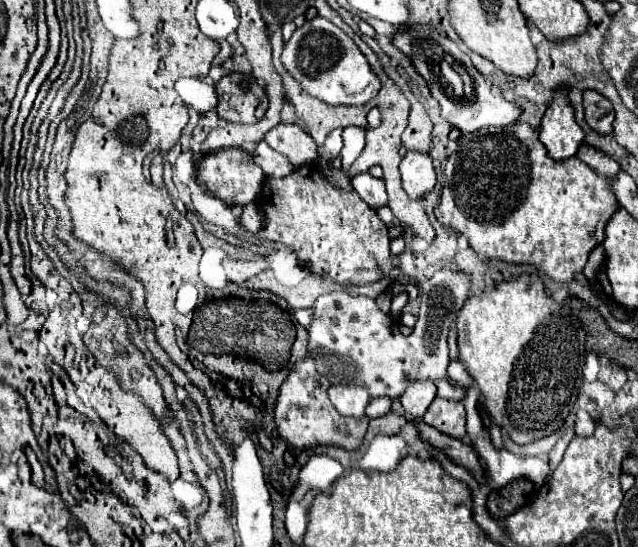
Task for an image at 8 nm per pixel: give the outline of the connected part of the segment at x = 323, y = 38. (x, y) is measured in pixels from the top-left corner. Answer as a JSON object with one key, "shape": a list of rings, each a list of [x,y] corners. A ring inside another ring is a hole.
{"shape":[[[322,16],[306,20],[294,30],[292,38],[284,44],[282,64],[308,94],[334,106],[362,106],[370,102],[382,88],[380,78],[372,72],[366,56],[360,52],[354,40]]]}

